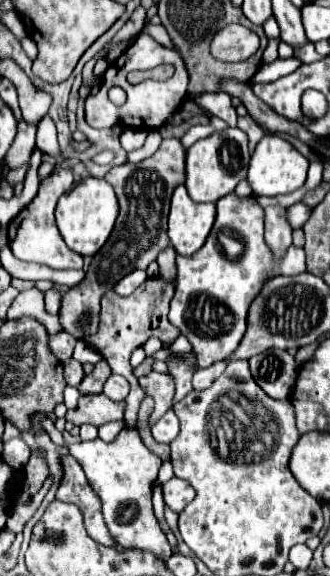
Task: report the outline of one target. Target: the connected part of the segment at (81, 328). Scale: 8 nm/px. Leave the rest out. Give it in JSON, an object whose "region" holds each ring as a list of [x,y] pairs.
{"region":[[[164,139],[152,157],[136,165],[126,163],[112,167],[106,173],[106,181],[114,187],[120,203],[114,231],[110,233],[106,245],[94,255],[90,269],[86,271],[86,279],[64,293],[60,305],[60,323],[64,331],[76,339],[84,339],[98,331],[100,299],[106,291],[110,291],[134,269],[146,269],[152,261],[156,261],[160,251],[170,247],[166,219],[174,185],[184,183],[184,147],[178,139]]]}

